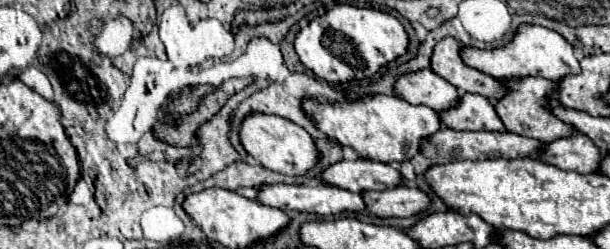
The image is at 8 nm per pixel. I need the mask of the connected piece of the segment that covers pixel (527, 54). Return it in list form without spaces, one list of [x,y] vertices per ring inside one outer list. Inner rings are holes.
[[[520,25],[516,37],[502,49],[474,49],[474,47],[464,47],[464,63],[488,73],[490,77],[496,79],[526,79],[526,77],[546,77],[546,79],[564,79],[566,75],[576,75],[580,73],[580,63],[574,55],[574,47],[556,31],[540,27],[540,25]]]

